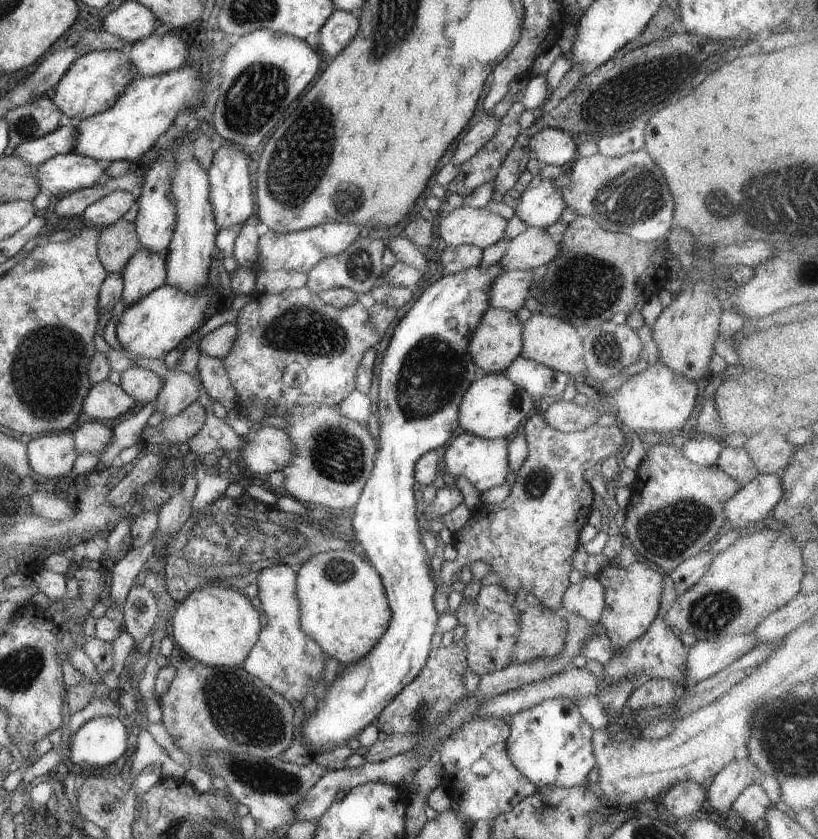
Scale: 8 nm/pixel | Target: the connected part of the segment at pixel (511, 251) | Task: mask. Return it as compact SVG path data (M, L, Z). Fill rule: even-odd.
M528 227L526 232L510 240L508 250L498 266L503 271L543 269L560 254L560 248L557 237L548 234L546 230Z

